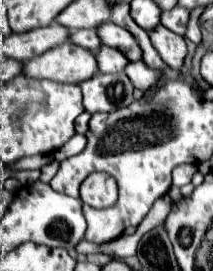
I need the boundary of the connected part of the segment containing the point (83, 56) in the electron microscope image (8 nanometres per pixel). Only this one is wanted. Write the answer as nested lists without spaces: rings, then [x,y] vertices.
[[[64,42],[56,48],[46,50],[44,54],[22,64],[22,74],[34,80],[52,80],[62,84],[80,84],[96,72],[94,54]]]

